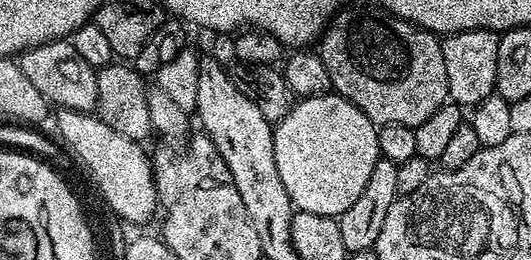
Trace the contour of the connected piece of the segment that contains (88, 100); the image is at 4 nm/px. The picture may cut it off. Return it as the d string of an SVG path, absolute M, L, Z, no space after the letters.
M62 40L39 44L19 55L19 65L23 68L23 76L43 92L43 96L54 107L63 110L78 110L80 114L96 111L99 86L97 70L79 52L75 52L72 41Z

